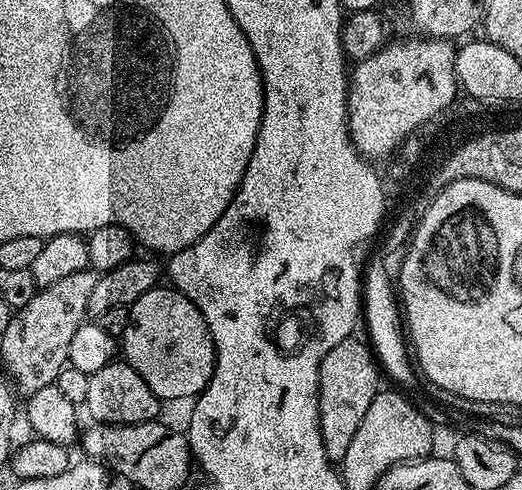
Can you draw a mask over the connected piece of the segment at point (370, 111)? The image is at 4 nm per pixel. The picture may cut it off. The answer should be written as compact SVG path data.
M412 38L416 40L396 40L384 45L383 48L372 53L371 56L365 56L351 69L348 77L348 133L354 142L354 146L360 152L360 155L367 158L369 161L377 162L383 156L391 157L409 139L417 130L423 126L427 120L435 118L439 112L444 112L456 100L456 92L458 96L458 85L456 82L456 48L447 40L437 40L435 38Z

